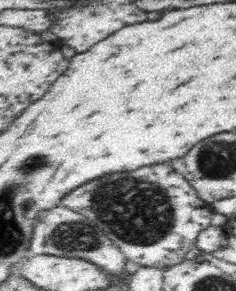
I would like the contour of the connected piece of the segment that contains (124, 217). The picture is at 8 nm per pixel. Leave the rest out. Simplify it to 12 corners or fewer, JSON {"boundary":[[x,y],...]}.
{"boundary":[[171,166],[109,174],[61,205],[163,269],[211,226]]}

